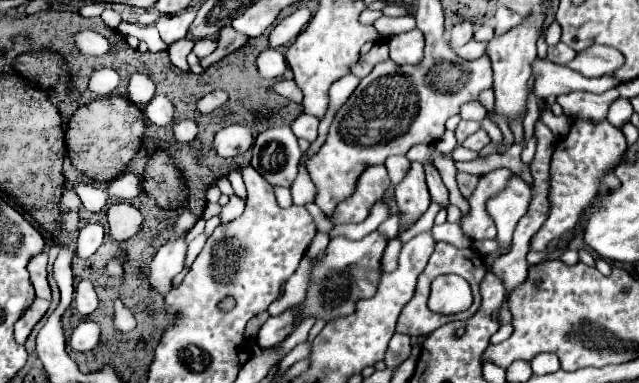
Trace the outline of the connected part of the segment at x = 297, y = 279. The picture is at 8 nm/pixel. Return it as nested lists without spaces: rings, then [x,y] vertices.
[[[302,258],[300,268],[298,268],[298,270],[292,274],[292,278],[284,284],[284,294],[270,304],[270,308],[268,308],[268,314],[270,314],[270,316],[282,314],[286,308],[298,306],[298,304],[304,300],[306,286],[308,286],[308,278],[310,278],[310,270],[312,270],[312,260]]]

